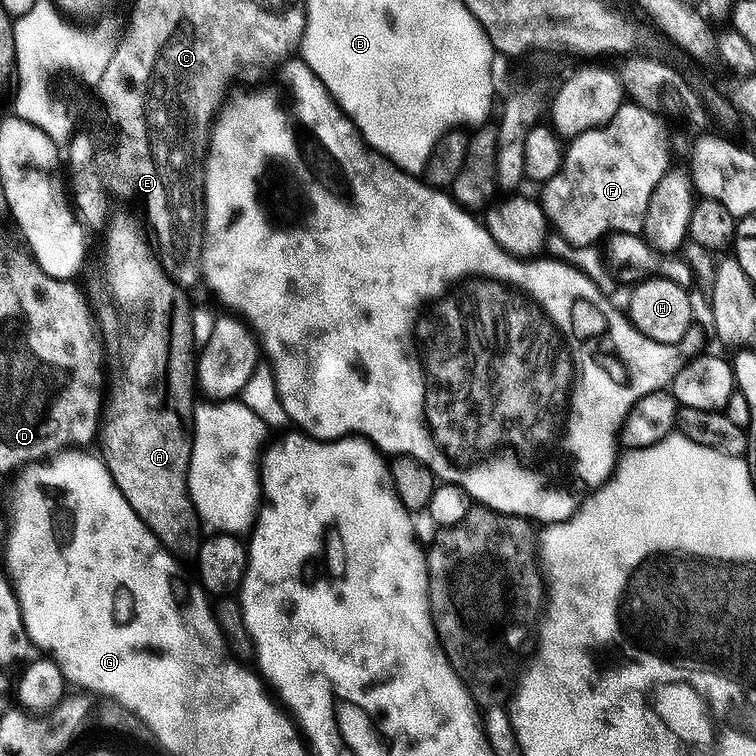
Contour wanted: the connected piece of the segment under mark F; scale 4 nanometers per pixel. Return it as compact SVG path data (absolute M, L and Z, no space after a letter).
M625 102L620 105L614 118L610 118L610 122L571 137L566 148L564 164L558 174L554 174L554 178L543 181L544 193L539 193L538 196L555 235L567 240L569 244L592 246L614 232L643 233L646 206L650 206L654 186L658 186L658 182L670 167L668 148L664 145L668 140L668 132L654 113L652 108L643 108L635 102Z

